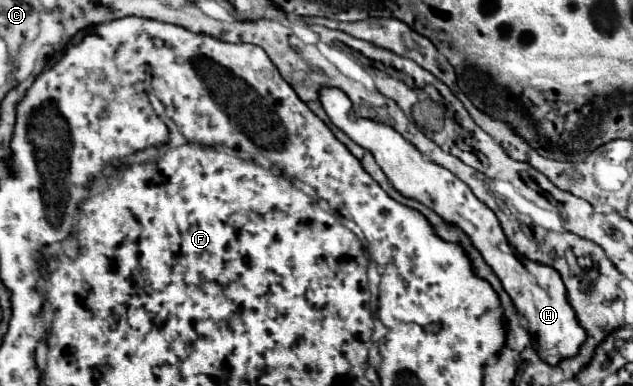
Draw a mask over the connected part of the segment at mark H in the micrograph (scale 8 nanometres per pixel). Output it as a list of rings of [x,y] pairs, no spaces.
[[[323,87],[319,91],[319,101],[333,121],[343,133],[347,133],[355,143],[365,147],[373,153],[377,165],[383,169],[391,185],[405,197],[417,199],[423,205],[435,209],[445,221],[461,227],[473,245],[481,251],[483,259],[493,267],[497,277],[501,279],[505,291],[511,295],[517,311],[525,317],[532,342],[536,347],[539,357],[549,365],[559,365],[563,359],[571,359],[579,353],[579,347],[587,339],[587,331],[579,325],[579,319],[573,307],[567,301],[567,289],[557,269],[545,263],[531,261],[519,255],[507,241],[497,215],[475,197],[467,183],[455,177],[449,169],[429,161],[423,153],[411,145],[401,133],[393,127],[383,125],[373,119],[355,119],[353,105],[349,97],[337,87]]]

